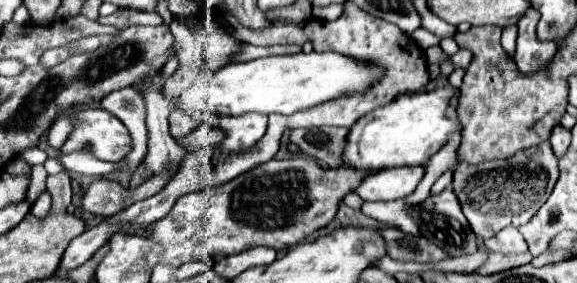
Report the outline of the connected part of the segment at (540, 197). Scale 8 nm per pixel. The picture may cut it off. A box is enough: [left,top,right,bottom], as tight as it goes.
[453,145,559,239]

